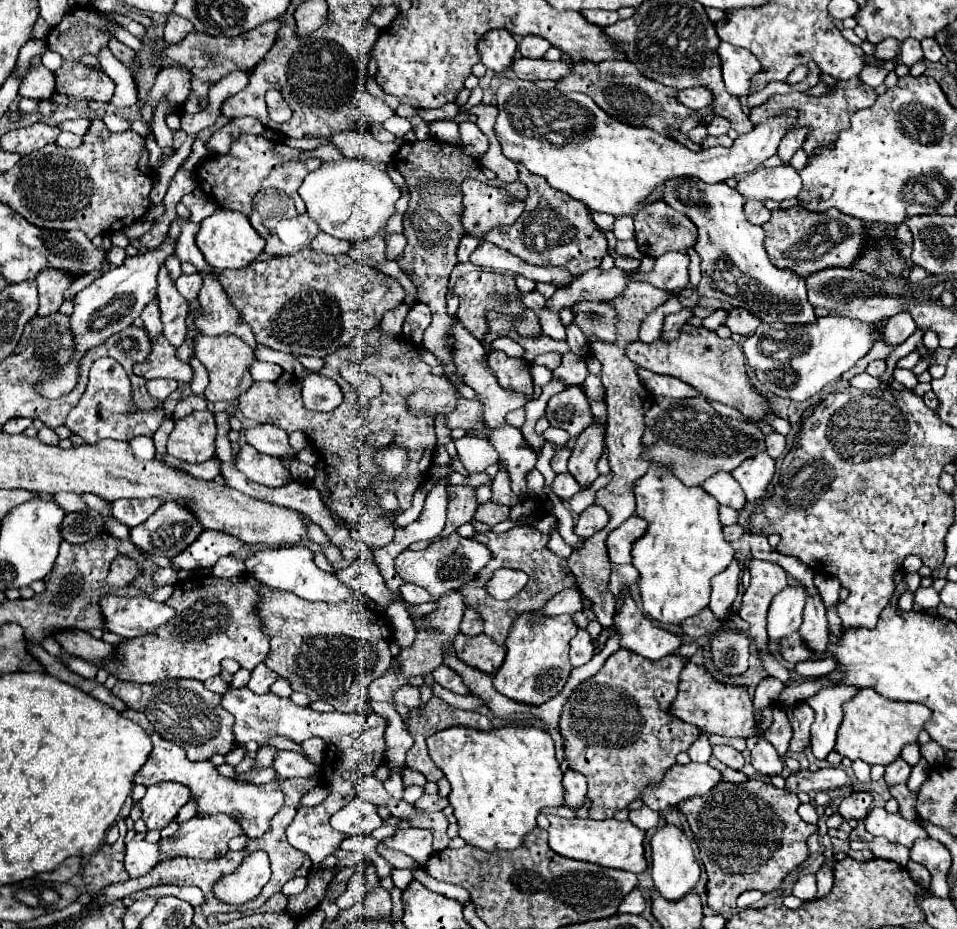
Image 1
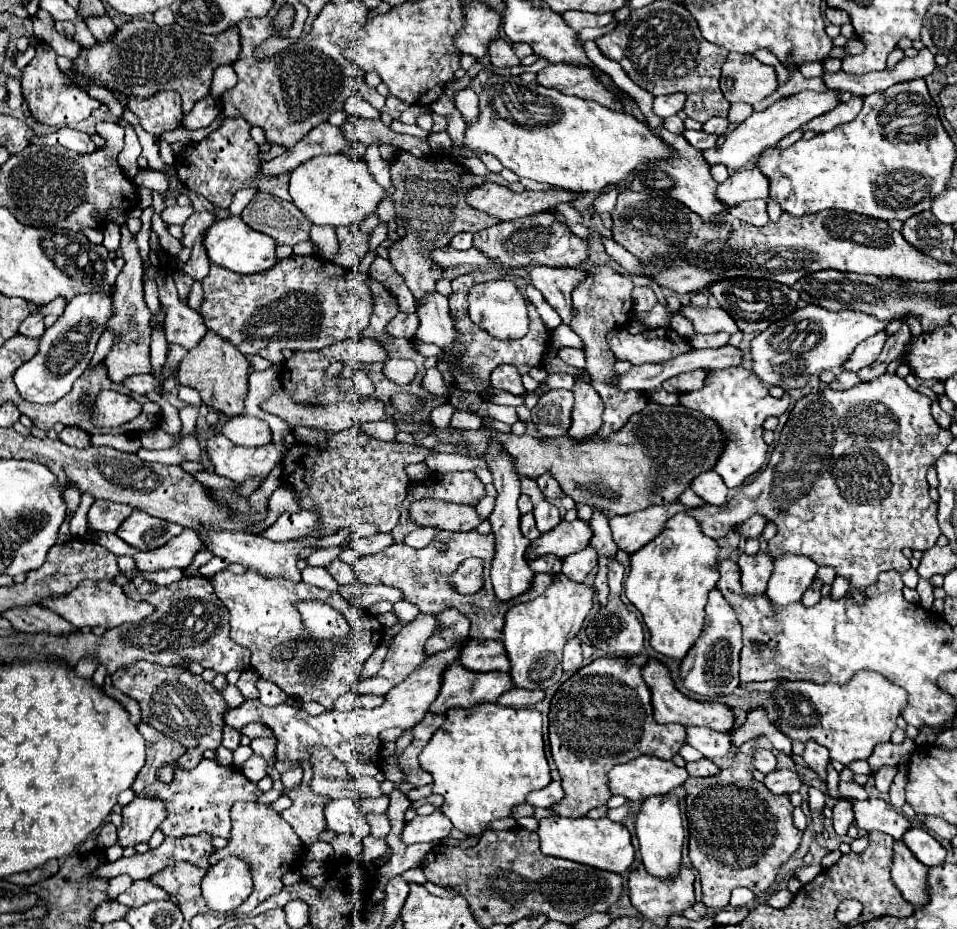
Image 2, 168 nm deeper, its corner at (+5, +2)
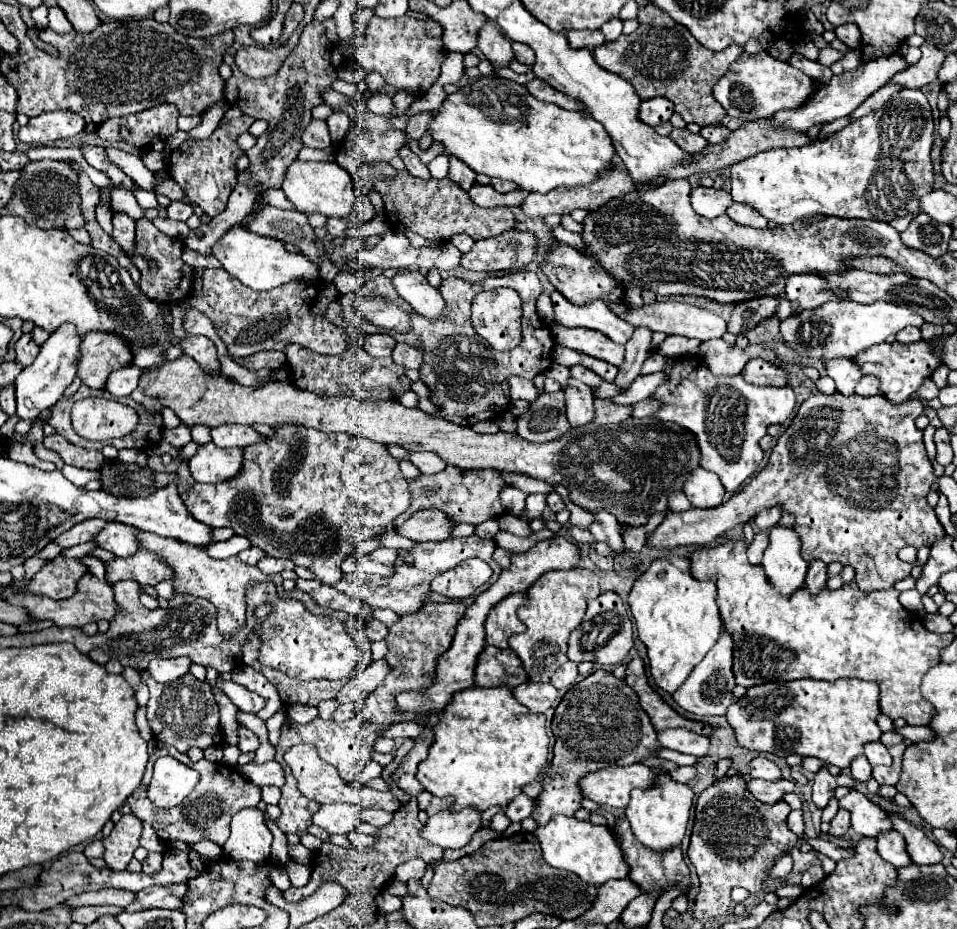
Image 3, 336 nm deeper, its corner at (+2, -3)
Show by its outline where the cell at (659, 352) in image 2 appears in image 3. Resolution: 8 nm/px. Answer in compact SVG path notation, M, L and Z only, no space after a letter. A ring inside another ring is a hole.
M553 324L551 332L553 332L553 338L557 344L563 344L577 352L605 360L613 366L621 366L625 360L625 346L611 342L605 334L601 334L597 330L565 328L561 324Z

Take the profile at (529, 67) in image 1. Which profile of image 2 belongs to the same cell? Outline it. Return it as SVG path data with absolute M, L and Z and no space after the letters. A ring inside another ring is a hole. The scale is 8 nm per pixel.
M496 37L488 45L488 57L490 57L490 63L494 67L514 67L514 65L520 65L520 59L512 53L512 47L510 47L510 43L504 37Z

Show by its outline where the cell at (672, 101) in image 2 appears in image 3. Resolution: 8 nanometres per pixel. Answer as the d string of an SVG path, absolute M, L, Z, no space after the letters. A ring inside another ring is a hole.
M649 98L649 100L641 102L639 118L647 124L657 126L659 122L667 122L673 112L675 110L673 110L671 102L667 102L667 98Z

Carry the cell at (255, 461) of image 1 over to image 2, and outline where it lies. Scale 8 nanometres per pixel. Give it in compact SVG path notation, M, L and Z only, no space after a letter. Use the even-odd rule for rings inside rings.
M214 435L206 443L206 457L214 465L214 473L236 483L246 477L266 477L284 457L282 443L264 447L238 447L224 435Z

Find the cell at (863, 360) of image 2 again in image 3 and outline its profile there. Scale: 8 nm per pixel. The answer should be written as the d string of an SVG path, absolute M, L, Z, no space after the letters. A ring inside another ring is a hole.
M833 358L833 360L823 360L827 368L827 376L831 376L837 384L837 390L845 396L853 394L857 382L861 380L861 370L855 366L855 360L849 358Z

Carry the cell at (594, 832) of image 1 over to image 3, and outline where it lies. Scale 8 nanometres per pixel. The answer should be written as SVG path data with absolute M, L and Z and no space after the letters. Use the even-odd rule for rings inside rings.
M555 816L547 826L539 826L533 834L541 844L543 860L549 866L575 872L581 880L589 884L605 884L607 880L627 878L629 874L623 850L617 842L617 836L609 830L609 826L581 822L569 816Z

